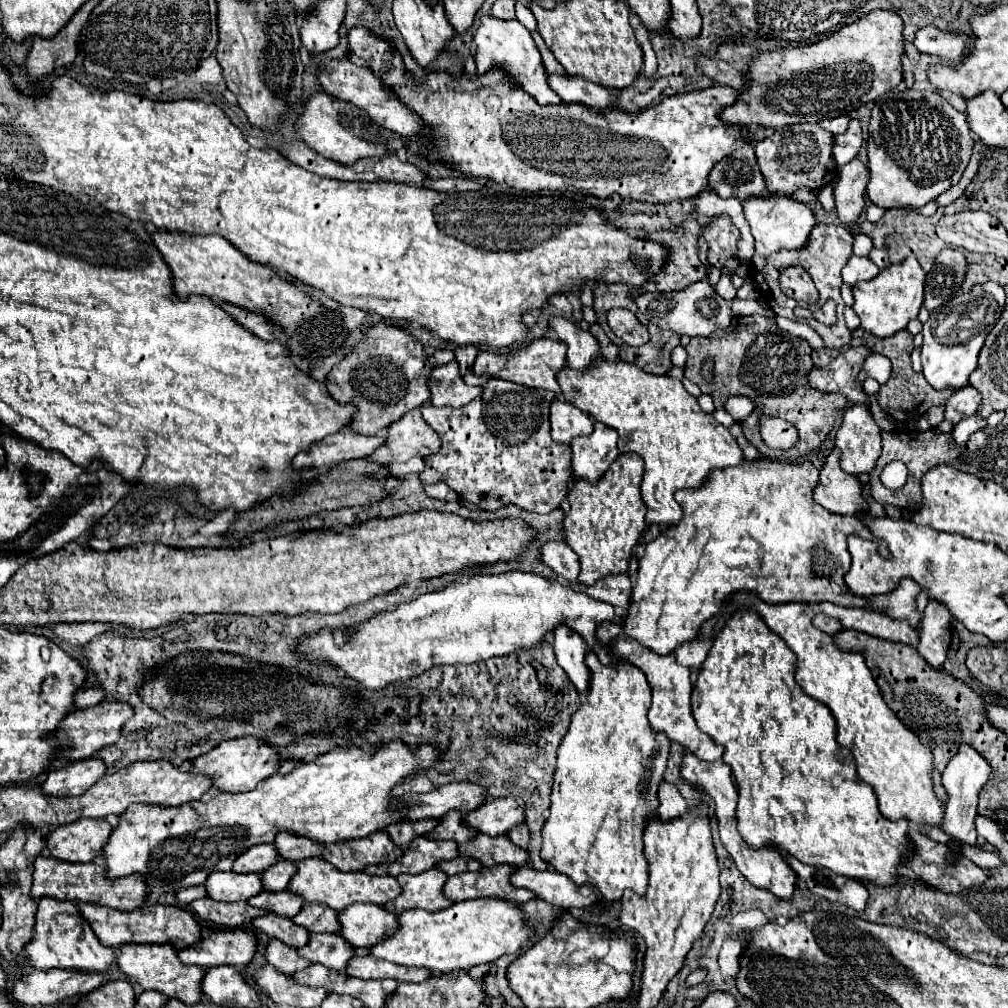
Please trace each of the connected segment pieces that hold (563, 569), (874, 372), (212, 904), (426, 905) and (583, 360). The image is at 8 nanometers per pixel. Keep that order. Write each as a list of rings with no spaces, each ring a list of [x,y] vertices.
[[[549,542],[543,546],[541,552],[543,552],[543,562],[551,566],[559,574],[559,578],[567,580],[569,584],[581,584],[579,558],[565,542]]]
[[[874,353],[865,360],[861,370],[861,382],[865,380],[865,376],[870,376],[879,384],[885,384],[891,374],[891,362],[885,356]]]
[[[209,896],[191,902],[191,910],[193,910],[199,918],[209,920],[209,922],[215,922],[215,924],[225,926],[225,928],[237,928],[237,926],[241,926],[243,922],[253,920],[255,916],[267,914],[267,910],[263,910],[263,908],[253,908],[253,906],[247,904],[247,902],[223,904],[223,902],[211,900]]]
[[[431,868],[417,876],[399,874],[397,882],[401,884],[399,898],[395,898],[395,902],[385,904],[385,908],[395,914],[401,914],[411,908],[423,908],[423,910],[435,912],[453,904],[453,900],[449,900],[443,894],[447,874],[439,868]]]
[[[551,318],[549,326],[557,332],[559,340],[567,344],[567,362],[569,368],[587,372],[591,370],[591,362],[601,358],[601,348],[597,338],[591,332],[581,330],[577,324],[565,320],[565,318]]]

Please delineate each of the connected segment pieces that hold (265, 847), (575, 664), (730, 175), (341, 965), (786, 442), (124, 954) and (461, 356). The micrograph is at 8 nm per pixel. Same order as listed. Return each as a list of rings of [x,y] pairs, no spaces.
[[[259,844],[245,850],[233,864],[233,872],[263,872],[279,860],[279,852],[273,844]]]
[[[559,628],[555,630],[555,658],[557,664],[567,672],[569,680],[575,684],[579,694],[585,694],[589,690],[589,682],[591,682],[591,670],[585,664],[585,654],[587,654],[587,644],[583,642],[583,638],[579,638],[579,634],[575,634],[573,630],[567,628]]]
[[[751,144],[737,148],[731,156],[723,158],[723,162],[715,164],[709,174],[709,186],[721,198],[737,198],[739,202],[745,202],[751,196],[771,196],[765,188]]]
[[[311,934],[309,944],[299,948],[299,954],[309,962],[319,962],[341,972],[355,956],[355,946],[343,940],[341,934]]]
[[[759,416],[759,428],[761,428],[761,438],[767,446],[771,448],[779,448],[779,450],[787,450],[793,448],[797,444],[797,430],[781,420],[781,418],[771,418],[771,416]]]
[[[123,944],[117,962],[121,972],[125,972],[133,982],[141,984],[145,990],[157,990],[167,998],[177,998],[187,1004],[197,1004],[205,996],[201,982],[207,968],[183,964],[179,960],[179,952],[169,944]]]
[[[465,346],[465,348],[457,348],[455,350],[455,360],[459,362],[463,376],[469,374],[469,372],[473,372],[475,356],[477,356],[477,348],[475,346]]]

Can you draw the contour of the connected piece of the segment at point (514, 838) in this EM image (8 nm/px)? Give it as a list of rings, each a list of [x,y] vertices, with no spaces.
[[[523,824],[523,826],[515,826],[515,830],[511,830],[511,834],[507,834],[507,836],[511,838],[511,842],[513,842],[513,844],[521,846],[523,850],[527,850],[531,834],[529,834],[529,828],[527,828],[525,824]]]

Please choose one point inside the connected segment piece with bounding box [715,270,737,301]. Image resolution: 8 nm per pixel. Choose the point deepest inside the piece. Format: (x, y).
(725, 288)

